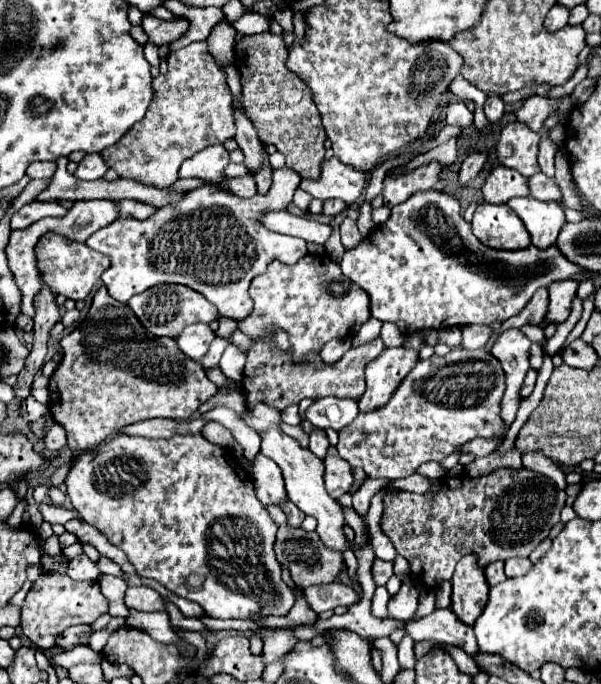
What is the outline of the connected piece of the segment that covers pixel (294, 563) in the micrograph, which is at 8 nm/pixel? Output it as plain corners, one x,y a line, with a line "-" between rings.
268,508
272,520
278,524
278,536
274,544
276,560
290,570
290,576
296,586
308,588
314,584
330,584
336,580
338,572
344,568
342,556
330,548
326,548
316,532
306,532
302,528
292,528
286,522
286,514
280,508

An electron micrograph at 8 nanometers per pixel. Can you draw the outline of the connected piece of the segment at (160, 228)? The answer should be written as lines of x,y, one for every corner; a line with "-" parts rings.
286,166
274,169
270,192
266,196
256,194
254,198
238,198
220,188
202,186
194,192
188,192
186,200
180,200
178,204
170,204
170,208
160,208
150,220
140,222
140,220
130,220
130,218
118,218
110,226
94,232
86,240
86,244
110,256
112,266
104,272
102,282
114,300
128,304
128,300
134,294
140,294
156,284
182,284
206,296
206,300
210,300
218,308
220,316
240,322
246,316
250,316
250,312
254,310
254,302
248,294
248,286
252,278
262,274
272,260
280,260
282,264
296,264
302,256
308,254
306,242
303,239
276,234
276,232
270,232
268,228
262,228
262,224
258,224
258,214
262,210
286,208
292,202
300,180
302,178

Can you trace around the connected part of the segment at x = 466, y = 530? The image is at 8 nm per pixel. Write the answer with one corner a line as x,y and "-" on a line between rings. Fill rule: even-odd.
498,468
480,478
460,474
454,478
442,478
440,484
440,490
432,496
398,492
396,496
384,498
382,530
392,540
396,552
408,560
412,582
422,588
424,584
426,588
436,588
440,582
452,580
454,566
466,554
476,554
478,566
482,568
496,560
506,560
512,556
530,556
530,552
550,534
550,528
560,522
560,510
566,504
566,492
560,490
554,480
524,468

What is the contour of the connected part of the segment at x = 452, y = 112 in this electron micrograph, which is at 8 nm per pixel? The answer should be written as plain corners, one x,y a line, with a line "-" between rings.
454,100
446,108
446,124
458,124
458,126
470,126
472,124
472,112
466,108
462,100

